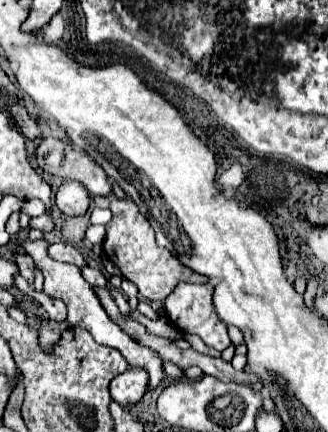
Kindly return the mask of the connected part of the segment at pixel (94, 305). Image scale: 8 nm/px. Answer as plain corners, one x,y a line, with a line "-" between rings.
27,237
27,239
21,239
19,241
19,247
23,249
23,253
27,253
27,255
33,257
37,269
43,273
43,277
45,277
45,293
51,295
51,297
59,297
59,299
63,299
67,303
67,311
69,311
67,313
67,321
69,321
69,325
89,329
89,333
97,339
97,343
103,343
103,345
109,345
109,347
119,349
121,355
127,359
127,363
131,367
143,367
143,369
147,369
147,373
149,373
149,387
157,387
161,383
161,379
163,379
163,361
161,361
159,353
155,353
149,347
139,345
135,339
131,339
127,333
123,333
117,323
113,323
109,319
109,315
105,313
105,309
97,301
97,295
93,293
91,285
81,277
81,269
77,265
61,263
61,261
51,259
49,253
47,253
49,243
45,239
31,241

